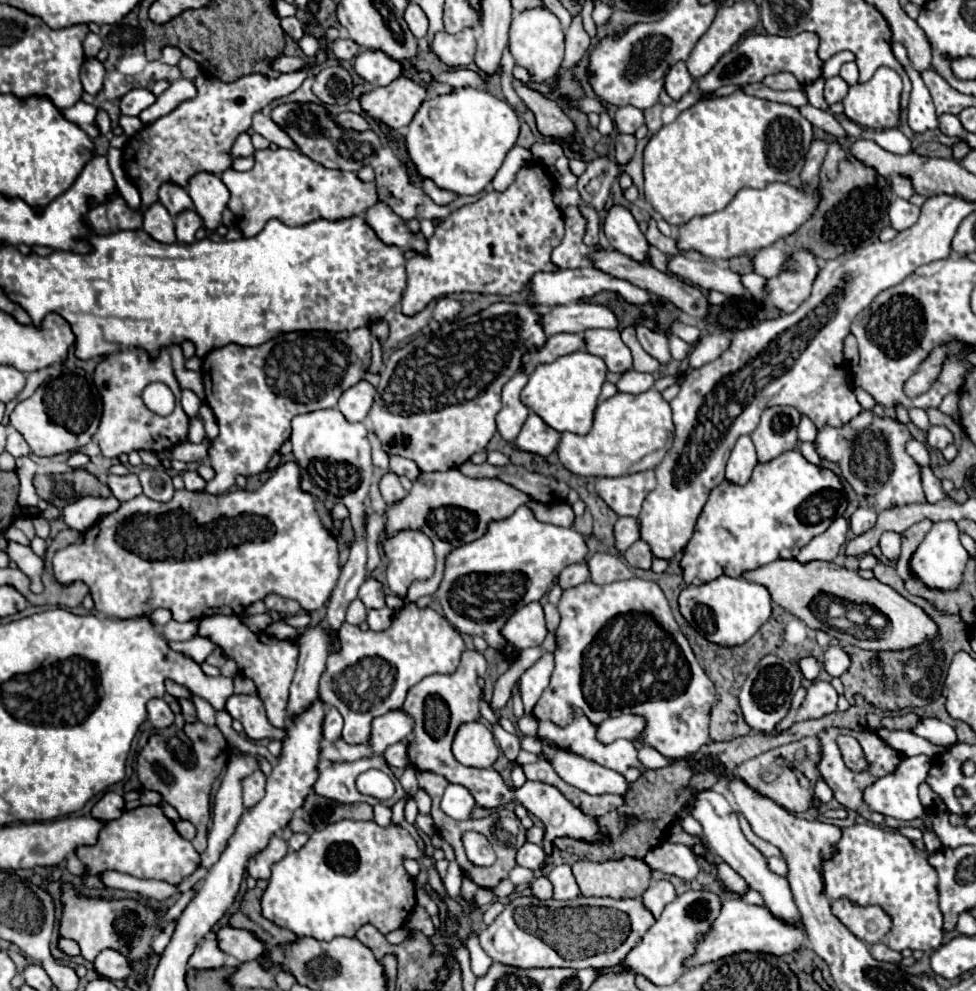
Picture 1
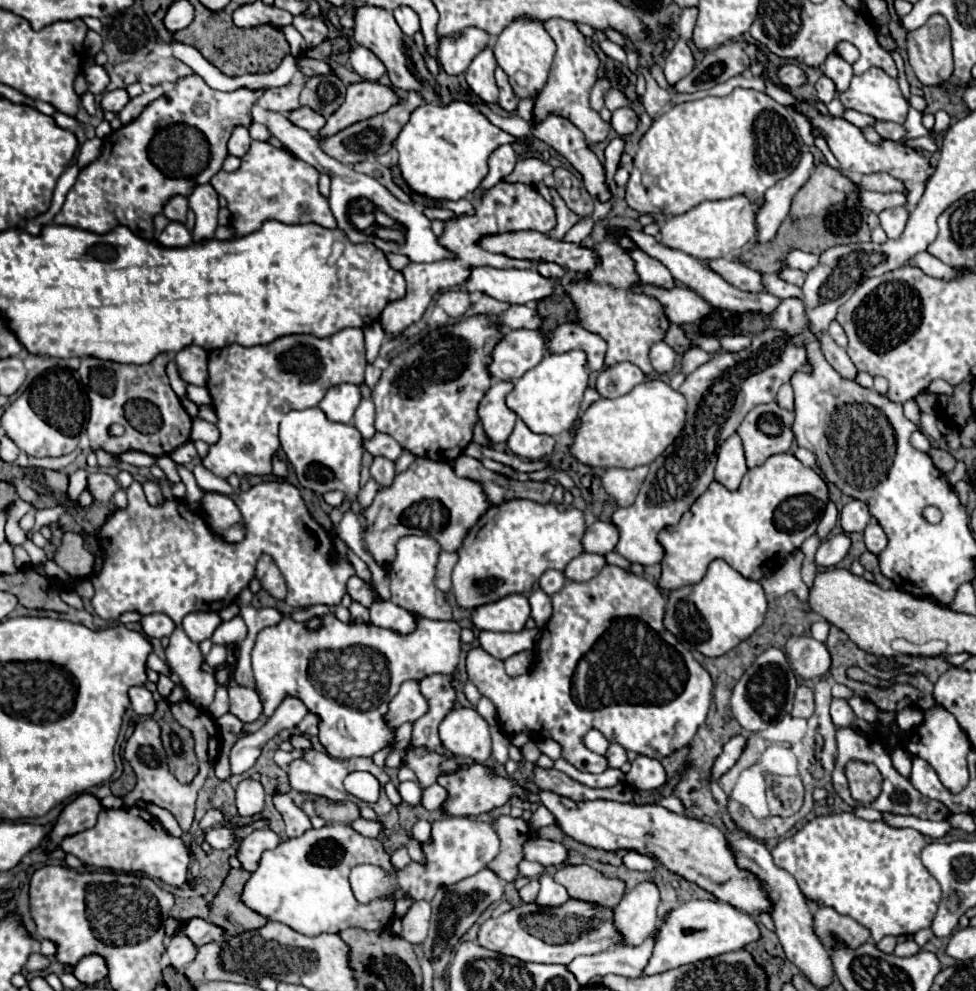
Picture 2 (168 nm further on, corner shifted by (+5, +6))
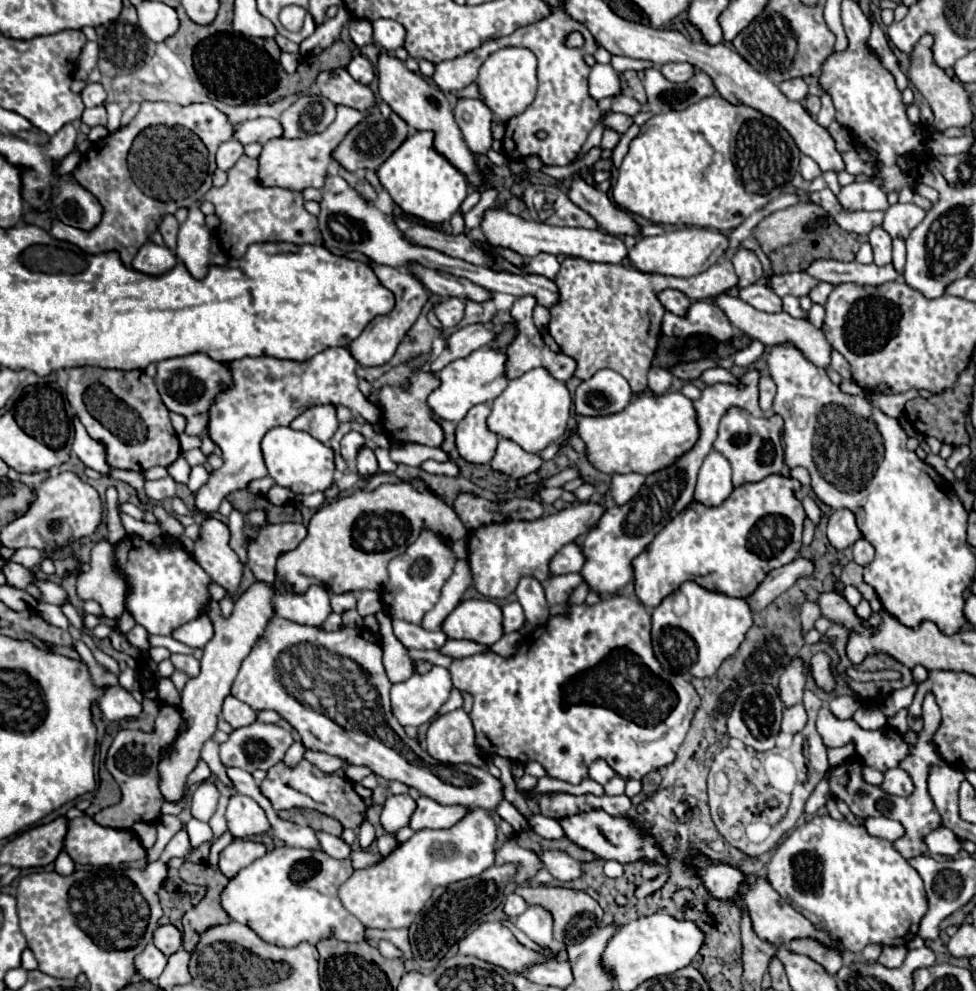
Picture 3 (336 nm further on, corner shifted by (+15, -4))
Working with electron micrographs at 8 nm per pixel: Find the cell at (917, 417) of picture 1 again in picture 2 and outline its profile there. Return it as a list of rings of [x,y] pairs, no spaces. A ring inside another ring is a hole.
[[[922,414],[922,418],[920,418],[920,428],[922,428],[922,432],[924,432],[926,436],[930,436],[930,438],[934,438],[934,440],[940,440],[940,438],[942,438],[940,432],[938,432],[938,428],[936,428],[936,416],[932,416],[932,414]]]

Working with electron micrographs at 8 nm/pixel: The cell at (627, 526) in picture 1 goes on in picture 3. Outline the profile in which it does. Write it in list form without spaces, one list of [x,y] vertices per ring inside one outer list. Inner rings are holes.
[[[572,542],[572,544],[562,546],[554,554],[554,558],[550,560],[548,568],[550,568],[550,576],[560,576],[560,574],[578,572],[582,564],[584,564],[584,556],[580,554],[580,546]]]

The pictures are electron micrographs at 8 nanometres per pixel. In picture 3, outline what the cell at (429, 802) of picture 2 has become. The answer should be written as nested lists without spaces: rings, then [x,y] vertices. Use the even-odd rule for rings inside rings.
[[[404,794],[404,796],[388,796],[382,804],[380,824],[388,834],[396,834],[400,828],[408,826],[408,818],[412,816],[412,810],[416,808],[416,802]]]

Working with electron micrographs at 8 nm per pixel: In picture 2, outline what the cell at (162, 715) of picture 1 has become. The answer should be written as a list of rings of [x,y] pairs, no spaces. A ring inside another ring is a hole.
[[[138,686],[130,688],[130,702],[132,702],[132,710],[140,716],[150,716],[156,712],[156,702],[146,688],[138,688]]]

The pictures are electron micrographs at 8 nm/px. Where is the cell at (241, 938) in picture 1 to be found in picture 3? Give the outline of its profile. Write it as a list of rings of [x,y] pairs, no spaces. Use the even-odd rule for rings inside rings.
[[[170,924],[158,926],[158,928],[154,930],[152,942],[154,942],[154,946],[156,946],[164,956],[168,956],[168,954],[174,954],[176,950],[182,948],[182,934],[180,934],[174,926],[170,926]]]

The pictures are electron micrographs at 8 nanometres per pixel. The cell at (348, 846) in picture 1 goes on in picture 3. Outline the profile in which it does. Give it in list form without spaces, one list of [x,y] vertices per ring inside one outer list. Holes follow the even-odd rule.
[[[274,848],[250,866],[242,868],[222,890],[222,908],[226,914],[250,926],[264,942],[292,948],[300,942],[316,944],[324,938],[344,942],[362,942],[364,926],[338,900],[338,888],[352,876],[350,860],[334,860],[322,850]]]

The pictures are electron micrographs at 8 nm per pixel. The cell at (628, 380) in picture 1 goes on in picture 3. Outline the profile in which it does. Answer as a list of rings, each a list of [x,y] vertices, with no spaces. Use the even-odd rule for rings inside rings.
[[[604,368],[598,370],[592,378],[580,382],[580,386],[574,392],[574,410],[576,416],[610,416],[624,410],[630,404],[630,400],[632,400],[632,390],[626,378],[610,368]]]

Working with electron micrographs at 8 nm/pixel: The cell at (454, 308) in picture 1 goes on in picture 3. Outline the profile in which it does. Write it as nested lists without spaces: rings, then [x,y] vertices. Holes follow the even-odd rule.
[[[446,298],[444,302],[440,302],[436,306],[434,312],[436,312],[436,316],[438,316],[438,320],[442,322],[444,328],[456,326],[462,320],[462,316],[464,316],[464,300],[460,300],[460,298]]]

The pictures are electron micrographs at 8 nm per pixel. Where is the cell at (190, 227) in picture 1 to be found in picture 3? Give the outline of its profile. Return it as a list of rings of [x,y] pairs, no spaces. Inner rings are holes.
[[[146,242],[134,262],[132,262],[132,268],[142,272],[142,274],[148,274],[148,276],[160,276],[168,270],[172,270],[172,266],[176,266],[176,256],[170,248],[166,246],[156,246],[154,242]]]

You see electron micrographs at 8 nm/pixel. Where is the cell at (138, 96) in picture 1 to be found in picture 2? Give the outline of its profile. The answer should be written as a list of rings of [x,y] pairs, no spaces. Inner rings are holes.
[[[118,88],[118,90],[112,90],[112,92],[104,92],[102,108],[112,110],[112,112],[120,112],[128,102],[130,102],[128,92],[124,88]]]

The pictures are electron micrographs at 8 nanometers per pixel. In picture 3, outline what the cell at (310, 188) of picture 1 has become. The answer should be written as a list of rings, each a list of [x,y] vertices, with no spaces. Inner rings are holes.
[[[246,154],[228,170],[228,182],[222,188],[210,188],[202,200],[216,206],[216,216],[220,218],[218,242],[230,258],[242,258],[246,248],[256,242],[290,242],[290,244],[322,244],[316,216],[304,210],[302,192],[264,188],[256,182],[258,160]]]

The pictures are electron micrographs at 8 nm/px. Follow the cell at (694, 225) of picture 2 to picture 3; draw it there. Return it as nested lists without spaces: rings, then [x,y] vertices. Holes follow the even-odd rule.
[[[680,228],[680,230],[660,234],[660,236],[638,238],[636,246],[628,250],[628,260],[632,262],[632,266],[636,266],[636,270],[646,272],[646,274],[690,278],[714,266],[726,248],[728,248],[728,238],[716,230]]]

